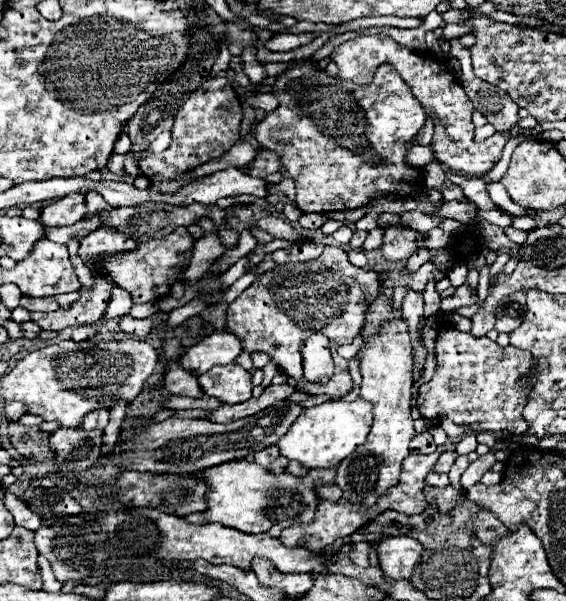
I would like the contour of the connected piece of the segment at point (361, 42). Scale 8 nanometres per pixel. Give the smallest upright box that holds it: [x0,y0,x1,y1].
[330,34,506,174]

